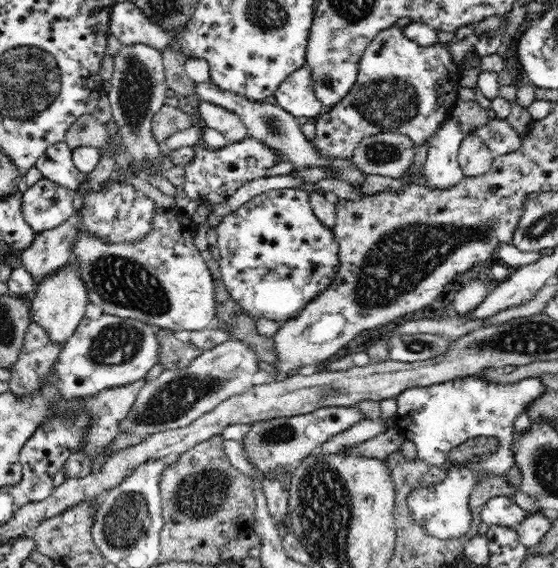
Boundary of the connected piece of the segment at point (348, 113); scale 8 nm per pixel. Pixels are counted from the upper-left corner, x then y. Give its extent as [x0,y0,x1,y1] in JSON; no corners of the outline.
[313,26,461,160]

